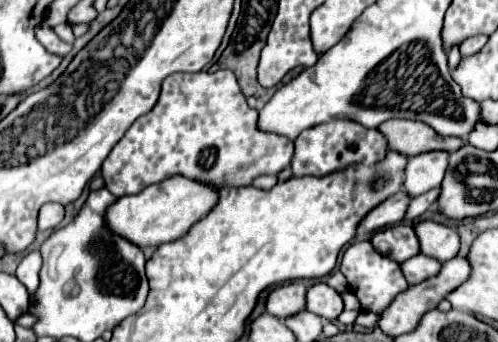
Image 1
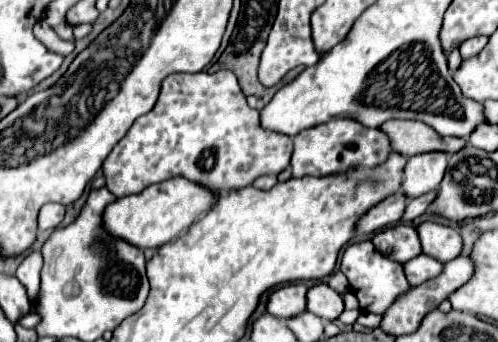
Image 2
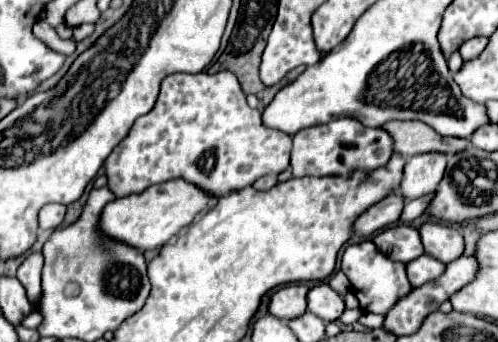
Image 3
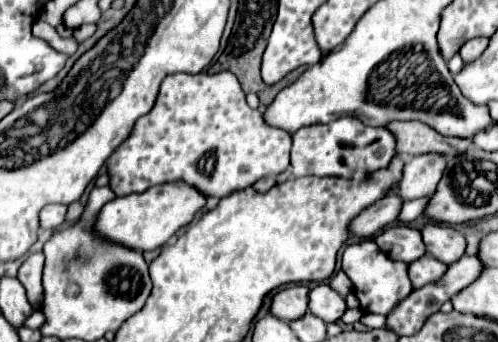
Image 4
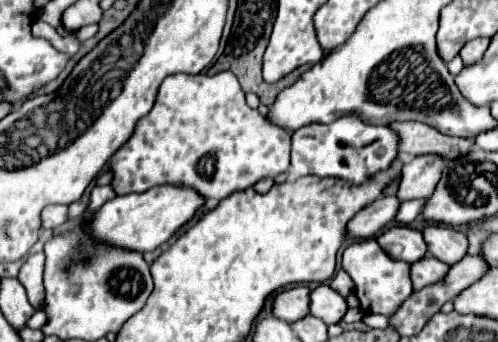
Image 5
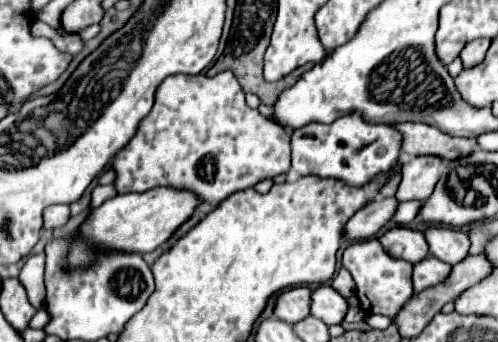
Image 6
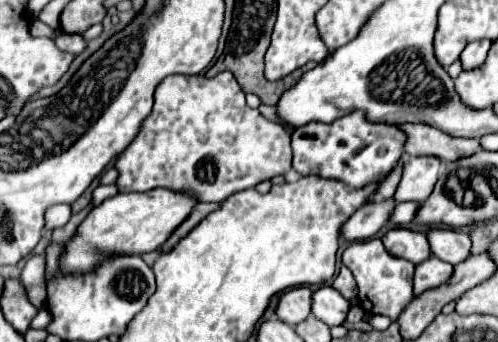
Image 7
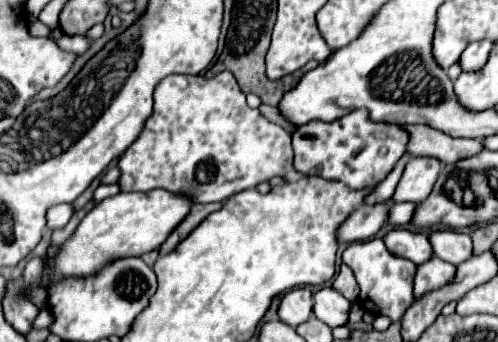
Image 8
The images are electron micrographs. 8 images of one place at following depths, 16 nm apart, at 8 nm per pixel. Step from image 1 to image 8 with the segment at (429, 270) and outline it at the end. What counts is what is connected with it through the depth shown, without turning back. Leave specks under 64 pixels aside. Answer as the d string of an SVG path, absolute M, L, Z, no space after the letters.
M432 256L424 264L416 266L416 276L414 276L414 296L422 296L424 292L430 292L432 288L440 288L452 280L454 266Z

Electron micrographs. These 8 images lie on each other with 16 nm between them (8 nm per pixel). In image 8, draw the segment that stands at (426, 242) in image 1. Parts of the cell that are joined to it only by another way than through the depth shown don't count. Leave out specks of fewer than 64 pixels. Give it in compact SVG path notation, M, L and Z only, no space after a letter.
M434 230L428 234L428 240L434 256L454 266L468 260L468 256L472 254L472 238L466 232Z

